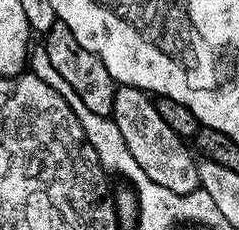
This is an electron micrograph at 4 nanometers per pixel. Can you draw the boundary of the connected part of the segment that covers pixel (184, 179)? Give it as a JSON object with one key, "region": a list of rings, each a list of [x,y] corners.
{"region":[[[130,85],[115,88],[112,116],[116,127],[120,127],[120,135],[124,135],[124,143],[128,143],[128,151],[132,151],[132,159],[140,163],[144,175],[148,175],[152,183],[160,183],[160,187],[168,187],[168,191],[176,191],[176,195],[199,188],[195,154],[192,149],[190,154],[186,146],[189,144],[160,119],[157,104],[143,90],[133,89]]]}

